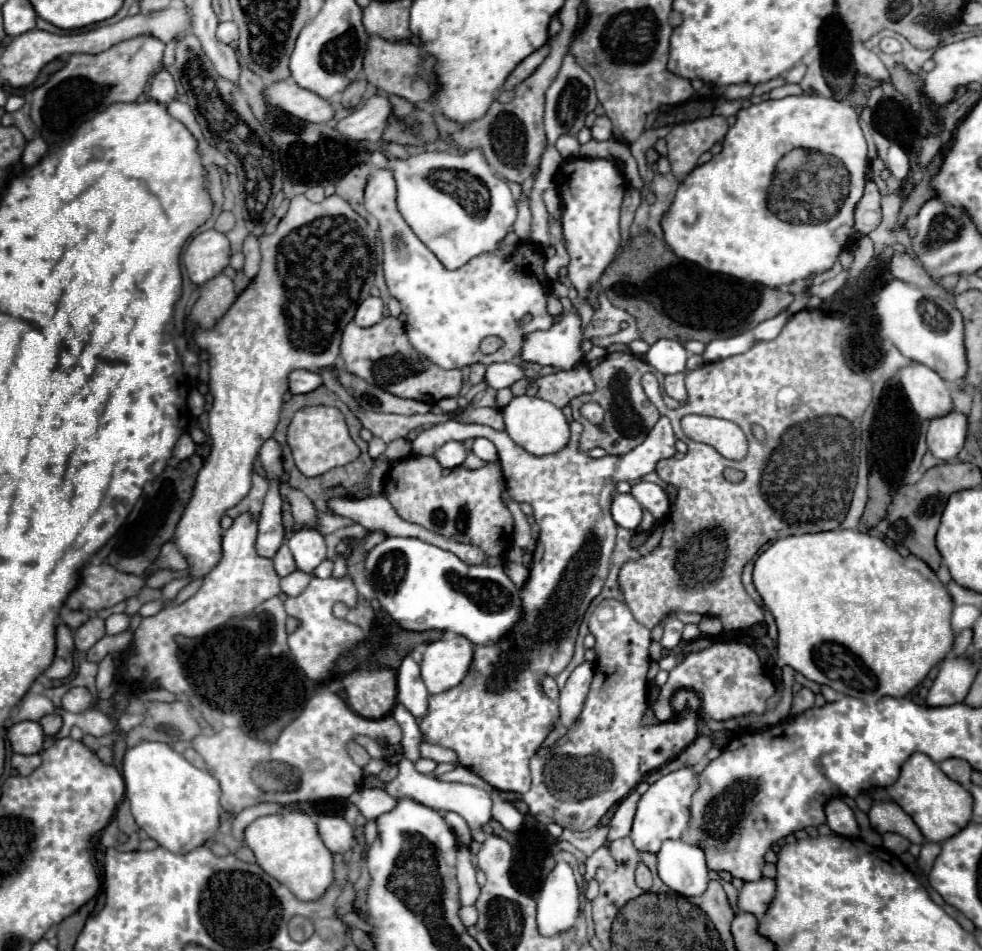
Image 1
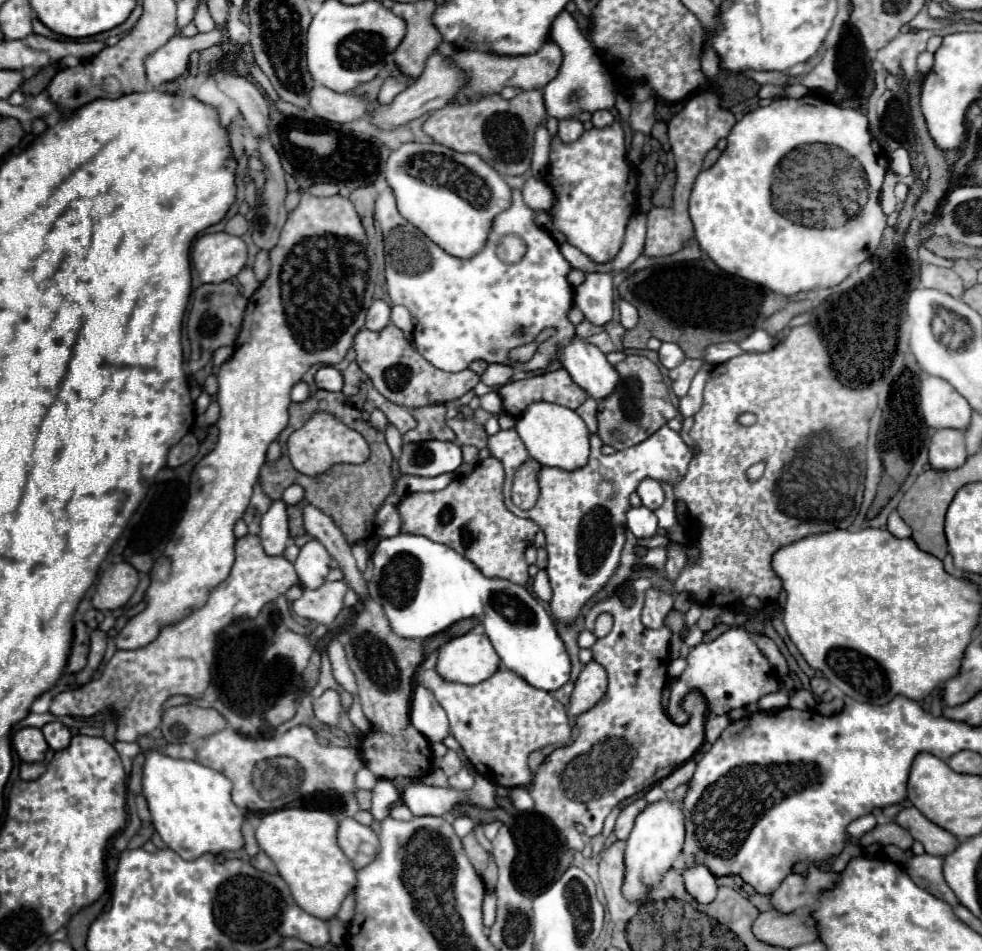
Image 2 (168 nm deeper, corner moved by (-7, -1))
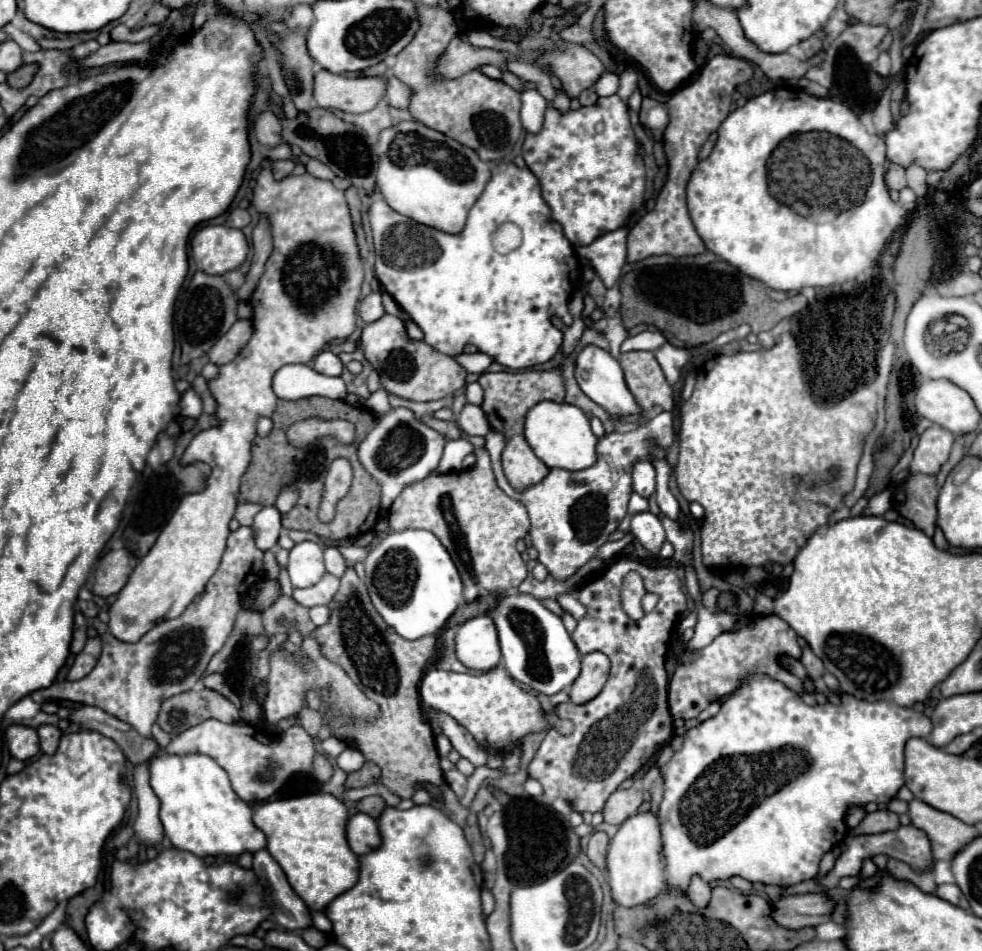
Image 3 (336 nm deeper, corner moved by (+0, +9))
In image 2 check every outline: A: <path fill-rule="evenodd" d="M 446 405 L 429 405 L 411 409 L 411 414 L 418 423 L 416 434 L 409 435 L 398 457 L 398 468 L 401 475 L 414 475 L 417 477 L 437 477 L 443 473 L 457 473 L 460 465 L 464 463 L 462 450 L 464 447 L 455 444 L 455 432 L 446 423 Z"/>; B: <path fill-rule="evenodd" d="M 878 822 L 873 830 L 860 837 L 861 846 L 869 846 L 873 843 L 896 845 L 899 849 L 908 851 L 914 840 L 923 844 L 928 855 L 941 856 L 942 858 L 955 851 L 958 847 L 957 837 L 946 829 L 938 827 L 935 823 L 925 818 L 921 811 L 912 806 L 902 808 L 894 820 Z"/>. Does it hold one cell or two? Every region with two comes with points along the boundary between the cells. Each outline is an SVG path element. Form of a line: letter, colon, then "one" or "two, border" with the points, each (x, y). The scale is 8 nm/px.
A: two, border (408, 440), (419, 441), (435, 438), (453, 442)
B: two, border (893, 821), (900, 824), (913, 840)

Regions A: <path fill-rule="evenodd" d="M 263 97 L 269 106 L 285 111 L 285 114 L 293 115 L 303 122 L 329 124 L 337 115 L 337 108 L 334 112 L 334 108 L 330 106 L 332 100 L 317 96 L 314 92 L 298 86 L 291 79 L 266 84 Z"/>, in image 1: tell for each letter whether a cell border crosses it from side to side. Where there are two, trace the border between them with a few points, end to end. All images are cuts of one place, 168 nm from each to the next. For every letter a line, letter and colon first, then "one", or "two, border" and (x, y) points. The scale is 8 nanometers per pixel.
A: one

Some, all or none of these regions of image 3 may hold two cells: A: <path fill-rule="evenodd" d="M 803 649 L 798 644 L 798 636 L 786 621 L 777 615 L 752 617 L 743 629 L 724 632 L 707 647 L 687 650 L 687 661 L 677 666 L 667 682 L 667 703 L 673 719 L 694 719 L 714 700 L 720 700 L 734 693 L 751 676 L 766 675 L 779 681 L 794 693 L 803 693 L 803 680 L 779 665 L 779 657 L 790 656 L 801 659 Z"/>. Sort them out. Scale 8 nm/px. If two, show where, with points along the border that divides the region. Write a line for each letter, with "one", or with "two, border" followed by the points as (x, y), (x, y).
A: one

